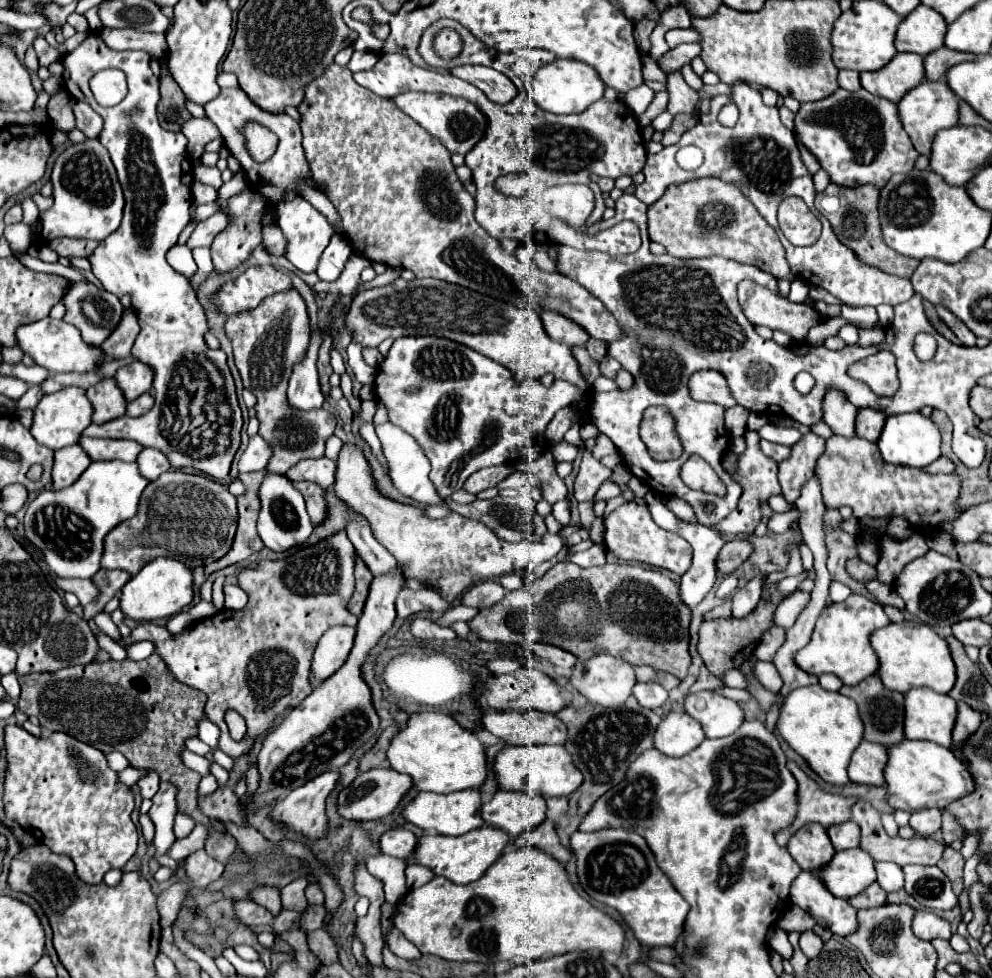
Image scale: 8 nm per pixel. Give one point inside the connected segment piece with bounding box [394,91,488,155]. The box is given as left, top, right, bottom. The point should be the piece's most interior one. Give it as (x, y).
(456, 122)

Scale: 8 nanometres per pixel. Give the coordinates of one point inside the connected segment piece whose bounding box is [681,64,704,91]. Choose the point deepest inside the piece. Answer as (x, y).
(694, 81)

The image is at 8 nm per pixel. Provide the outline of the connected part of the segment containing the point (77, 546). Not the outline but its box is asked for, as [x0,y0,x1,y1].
[24,461,150,577]

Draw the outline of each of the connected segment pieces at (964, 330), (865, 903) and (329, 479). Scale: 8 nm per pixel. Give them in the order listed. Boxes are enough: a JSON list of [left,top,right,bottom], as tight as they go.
[[936,305,976,347],[848,883,886,909],[286,457,336,491]]

